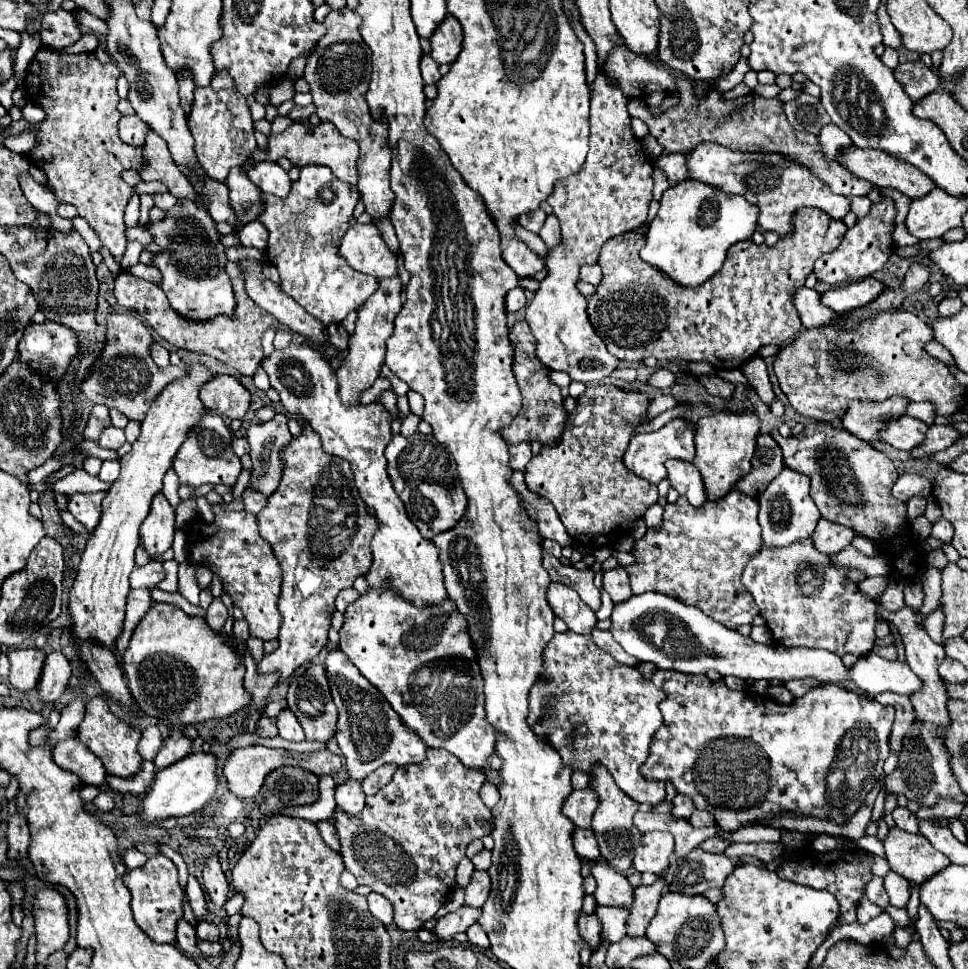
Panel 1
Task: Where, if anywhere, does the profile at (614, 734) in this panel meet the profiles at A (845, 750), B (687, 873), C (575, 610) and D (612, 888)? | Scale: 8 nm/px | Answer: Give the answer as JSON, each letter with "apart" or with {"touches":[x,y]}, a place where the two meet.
{"A":{"touches":[657,728]},"B":"apart","C":{"touches":[578,633]},"D":"apart"}

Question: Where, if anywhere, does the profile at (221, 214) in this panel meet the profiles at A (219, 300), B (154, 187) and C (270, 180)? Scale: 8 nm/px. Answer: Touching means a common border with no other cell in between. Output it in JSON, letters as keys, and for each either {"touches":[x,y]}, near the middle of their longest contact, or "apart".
{"A":{"touches":[211,216]},"B":"apart","C":"apart"}

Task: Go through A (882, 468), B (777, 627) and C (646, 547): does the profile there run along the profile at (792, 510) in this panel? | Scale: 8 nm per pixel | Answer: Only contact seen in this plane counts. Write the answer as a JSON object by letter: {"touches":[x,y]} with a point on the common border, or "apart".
{"A":{"touches":[809,488]},"B":{"touches":[787,544]},"C":{"touches":[758,521]}}

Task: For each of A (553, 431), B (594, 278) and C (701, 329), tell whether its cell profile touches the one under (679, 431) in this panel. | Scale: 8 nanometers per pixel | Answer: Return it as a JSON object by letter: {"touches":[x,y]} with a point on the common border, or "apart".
{"A":"apart","B":"apart","C":"apart"}

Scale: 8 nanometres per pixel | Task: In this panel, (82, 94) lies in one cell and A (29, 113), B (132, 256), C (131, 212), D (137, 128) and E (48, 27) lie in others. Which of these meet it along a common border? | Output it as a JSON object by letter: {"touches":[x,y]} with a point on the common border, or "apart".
{"A":{"touches":[41,109]},"B":{"touches":[124,252]},"C":{"touches":[124,211]},"D":{"touches":[121,138]},"E":{"touches":[51,48]}}

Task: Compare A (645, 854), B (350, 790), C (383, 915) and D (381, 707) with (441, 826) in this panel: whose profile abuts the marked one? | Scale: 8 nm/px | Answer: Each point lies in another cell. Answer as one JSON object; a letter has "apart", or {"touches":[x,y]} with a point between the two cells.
{"A":"apart","B":{"touches":[350,813]},"C":{"touches":[388,900]},"D":{"touches":[416,763]}}

